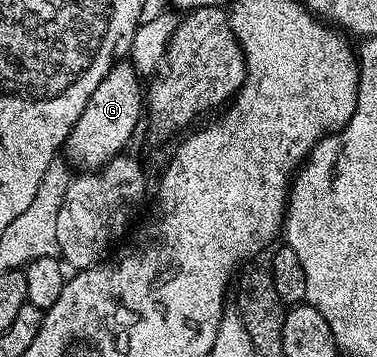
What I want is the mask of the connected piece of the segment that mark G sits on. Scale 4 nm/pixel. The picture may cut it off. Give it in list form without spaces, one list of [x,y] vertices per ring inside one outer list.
[[[121,60],[112,65],[106,76],[102,76],[102,84],[98,84],[98,88],[90,92],[90,100],[86,100],[86,108],[82,108],[78,124],[74,124],[70,136],[64,142],[63,153],[73,167],[80,166],[76,168],[83,168],[85,171],[105,166],[111,158],[117,158],[129,149],[128,141],[139,122],[141,125],[142,78],[131,61]]]

